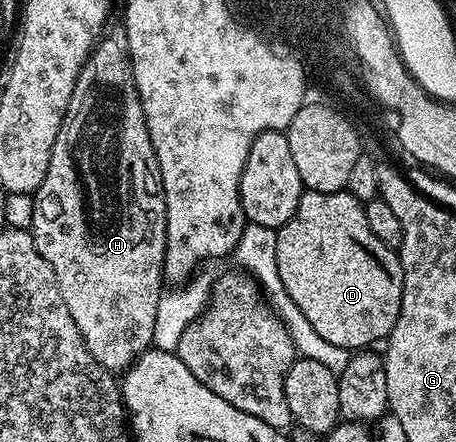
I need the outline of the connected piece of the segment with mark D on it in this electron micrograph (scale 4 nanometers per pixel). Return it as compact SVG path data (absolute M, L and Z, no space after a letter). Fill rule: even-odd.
M346 190L341 192L304 191L303 197L297 202L297 210L293 214L293 218L289 218L289 222L285 222L283 227L276 231L275 237L277 238L277 274L289 294L289 298L293 298L293 302L297 302L297 310L301 310L301 314L305 314L305 322L309 322L309 326L313 326L313 330L317 330L317 334L321 334L321 338L325 338L325 342L333 342L333 346L341 346L348 350L367 350L375 346L373 344L378 340L379 343L386 341L387 337L391 335L393 326L397 322L397 314L401 310L403 271L398 251L385 246L385 242L381 242L381 238L377 238L377 234L373 234L373 230L369 230L369 222L365 218L364 201L358 200L356 196L352 196Z

